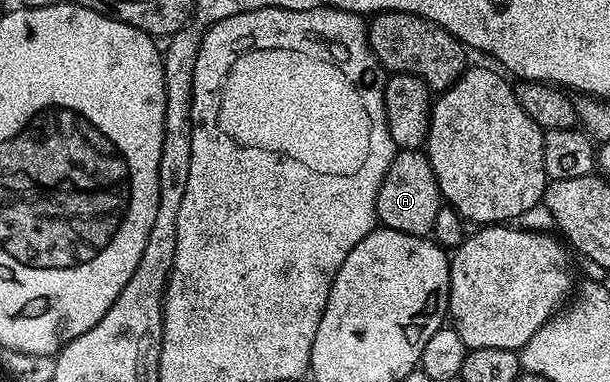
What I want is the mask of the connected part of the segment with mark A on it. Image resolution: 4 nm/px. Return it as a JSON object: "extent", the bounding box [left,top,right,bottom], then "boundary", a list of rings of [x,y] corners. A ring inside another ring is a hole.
{"extent":[378,150,442,237],"boundary":[[[421,150],[398,151],[379,186],[378,221],[384,227],[403,234],[428,237],[435,226],[435,214],[439,214],[442,207],[441,191],[428,156]]]}

